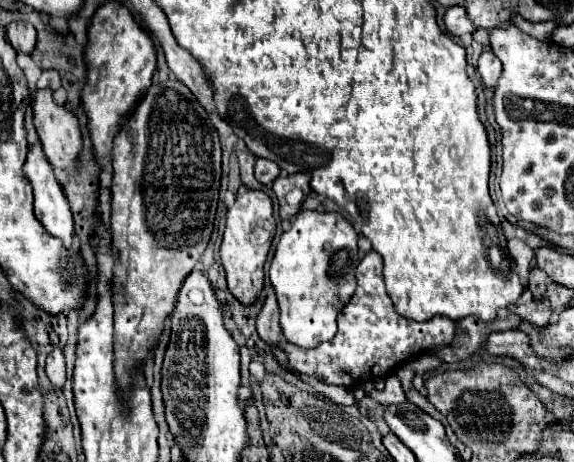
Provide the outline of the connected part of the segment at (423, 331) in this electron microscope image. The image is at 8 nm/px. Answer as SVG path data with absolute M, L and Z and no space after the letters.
M371 249L361 259L355 269L355 279L357 289L351 295L351 303L347 303L337 317L337 337L333 337L331 343L327 341L315 349L299 349L283 337L279 329L277 297L273 293L267 295L265 305L257 317L257 331L267 345L275 345L285 351L289 371L301 375L317 375L329 385L357 389L357 385L361 385L359 381L363 381L363 375L367 375L367 381L385 379L381 375L389 375L409 357L425 353L439 345L447 345L447 341L451 341L451 337L455 335L457 321L447 321L447 317L433 317L431 321L415 323L395 313L383 283L383 259L377 251Z

